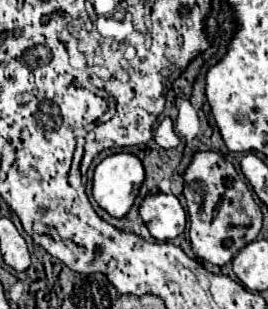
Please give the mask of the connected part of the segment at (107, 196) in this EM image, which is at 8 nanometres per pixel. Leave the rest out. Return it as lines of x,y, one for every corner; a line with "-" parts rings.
132,152
106,156
94,172
92,196
114,218
128,214
144,182
144,166

